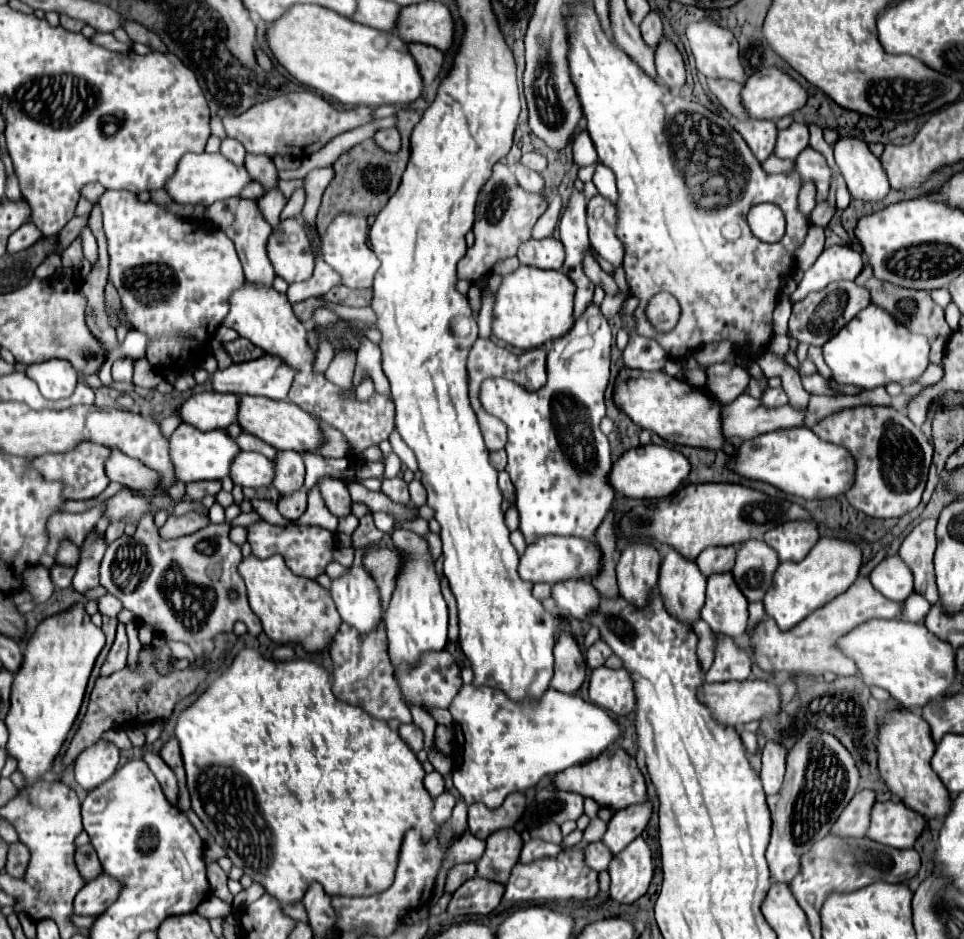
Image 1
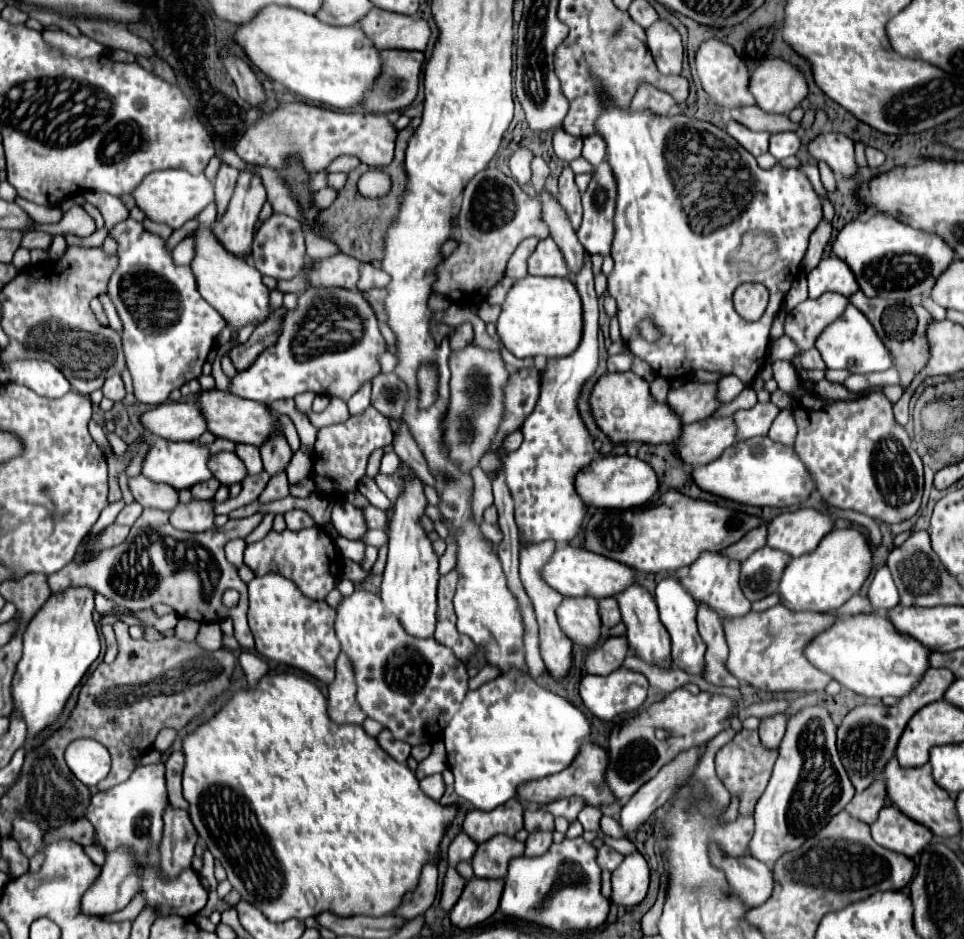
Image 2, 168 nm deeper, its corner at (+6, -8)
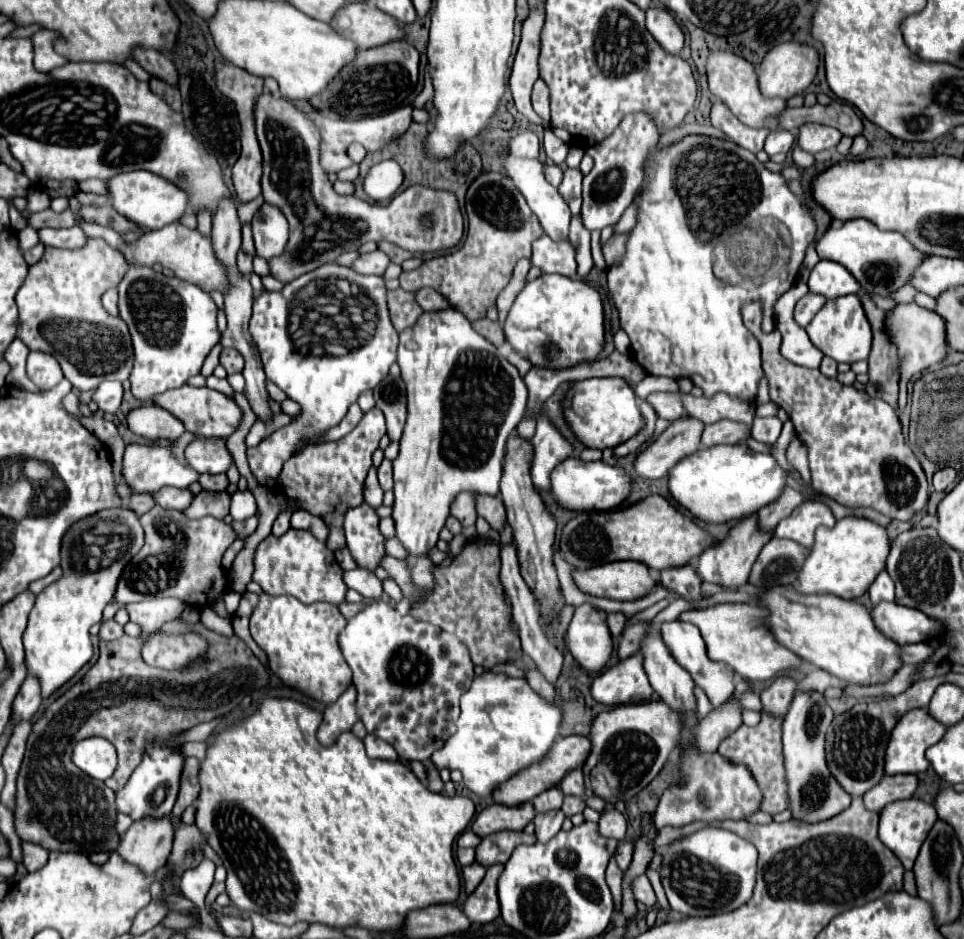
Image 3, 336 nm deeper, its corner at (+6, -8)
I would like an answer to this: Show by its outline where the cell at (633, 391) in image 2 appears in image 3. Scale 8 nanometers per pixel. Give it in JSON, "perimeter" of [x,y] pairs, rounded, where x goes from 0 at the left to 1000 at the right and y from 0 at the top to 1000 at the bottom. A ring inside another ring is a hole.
{"perimeter":[[[608,403],[591,413],[593,435],[587,430],[587,447],[595,462],[610,477],[639,477],[658,466],[668,456],[668,445],[662,437],[658,413],[647,403]]]}

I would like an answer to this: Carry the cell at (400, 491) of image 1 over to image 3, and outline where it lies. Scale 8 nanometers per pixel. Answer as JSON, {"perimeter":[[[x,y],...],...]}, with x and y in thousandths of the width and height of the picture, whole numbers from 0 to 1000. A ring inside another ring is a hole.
{"perimeter":[[[398,490],[392,498],[392,511],[394,511],[394,518],[396,522],[407,522],[407,492],[405,490]]]}

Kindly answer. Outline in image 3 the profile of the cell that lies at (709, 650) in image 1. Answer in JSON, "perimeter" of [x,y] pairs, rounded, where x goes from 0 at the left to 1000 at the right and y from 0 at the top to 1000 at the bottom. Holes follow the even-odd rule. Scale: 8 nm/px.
{"perimeter":[[[721,731],[720,739],[723,745],[725,765],[730,765],[730,763],[734,761],[740,756],[740,753],[732,739],[725,732]]]}

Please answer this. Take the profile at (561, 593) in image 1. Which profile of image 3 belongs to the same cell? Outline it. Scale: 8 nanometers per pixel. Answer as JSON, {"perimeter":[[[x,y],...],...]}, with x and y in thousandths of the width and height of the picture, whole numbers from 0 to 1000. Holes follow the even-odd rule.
{"perimeter":[[[614,643],[600,645],[587,671],[587,690],[604,711],[612,716],[624,714],[635,696],[629,652]]]}

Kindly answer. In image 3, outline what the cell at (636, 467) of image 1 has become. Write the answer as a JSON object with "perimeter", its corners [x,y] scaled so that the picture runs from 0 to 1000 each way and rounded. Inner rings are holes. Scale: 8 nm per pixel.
{"perimeter":[[[589,488],[589,492],[581,492],[581,496],[577,496],[577,501],[573,503],[573,526],[575,530],[591,543],[635,543],[641,541],[647,532],[651,532],[654,524],[656,524],[656,507],[651,503],[647,503],[641,496],[631,496],[624,490],[620,492],[604,492],[602,488]]]}

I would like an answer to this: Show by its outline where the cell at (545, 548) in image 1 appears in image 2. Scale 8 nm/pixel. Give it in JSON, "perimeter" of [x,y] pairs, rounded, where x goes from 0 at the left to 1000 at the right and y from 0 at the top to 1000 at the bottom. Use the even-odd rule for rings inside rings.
{"perimeter":[[[581,579],[573,592],[573,596],[564,603],[562,609],[564,618],[579,628],[583,635],[616,635],[616,637],[631,637],[643,633],[643,628],[649,628],[656,624],[658,607],[654,603],[647,603],[639,596],[631,596],[627,592],[620,592],[616,588],[610,588],[606,584],[593,584],[589,579]]]}

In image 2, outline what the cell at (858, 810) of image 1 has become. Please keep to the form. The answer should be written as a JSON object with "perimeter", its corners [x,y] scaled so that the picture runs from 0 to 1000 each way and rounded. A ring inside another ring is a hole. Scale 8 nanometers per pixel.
{"perimeter":[[[911,829],[909,833],[905,833],[900,837],[900,841],[888,846],[882,852],[882,856],[878,858],[878,863],[886,871],[890,871],[898,878],[905,878],[911,871],[911,865],[917,860],[919,854],[921,854],[921,846],[917,841],[917,829]]]}

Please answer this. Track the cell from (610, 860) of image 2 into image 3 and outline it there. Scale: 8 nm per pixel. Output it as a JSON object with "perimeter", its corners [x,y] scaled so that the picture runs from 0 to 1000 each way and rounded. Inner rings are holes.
{"perimeter":[[[649,895],[643,897],[639,907],[637,907],[637,914],[639,914],[643,927],[649,927],[654,922],[654,918],[656,918],[656,899],[649,897]]]}

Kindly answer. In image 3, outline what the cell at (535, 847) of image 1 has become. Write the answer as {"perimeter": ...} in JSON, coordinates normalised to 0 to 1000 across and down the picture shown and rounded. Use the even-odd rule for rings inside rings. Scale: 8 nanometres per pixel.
{"perimeter":[[[573,863],[568,867],[556,867],[554,871],[554,880],[556,880],[556,892],[558,897],[568,897],[571,892],[575,892],[581,886],[585,867],[583,863]]]}

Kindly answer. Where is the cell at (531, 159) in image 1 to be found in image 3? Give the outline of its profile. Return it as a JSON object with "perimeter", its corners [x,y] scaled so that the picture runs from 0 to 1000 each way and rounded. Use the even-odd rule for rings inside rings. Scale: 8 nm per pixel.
{"perimeter":[[[568,175],[568,177],[564,179],[564,187],[566,187],[566,192],[568,192],[573,198],[579,198],[579,196],[583,194],[583,181],[581,181],[581,177],[577,177],[577,175]]]}

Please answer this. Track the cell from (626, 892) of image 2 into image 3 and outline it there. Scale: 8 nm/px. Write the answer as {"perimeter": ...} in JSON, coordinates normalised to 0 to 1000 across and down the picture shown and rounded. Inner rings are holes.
{"perimeter":[[[666,931],[666,933],[660,933],[654,944],[656,944],[656,952],[658,952],[660,961],[670,963],[672,967],[680,965],[680,952],[678,952],[678,948],[676,948],[674,937],[672,937],[668,931]]]}

